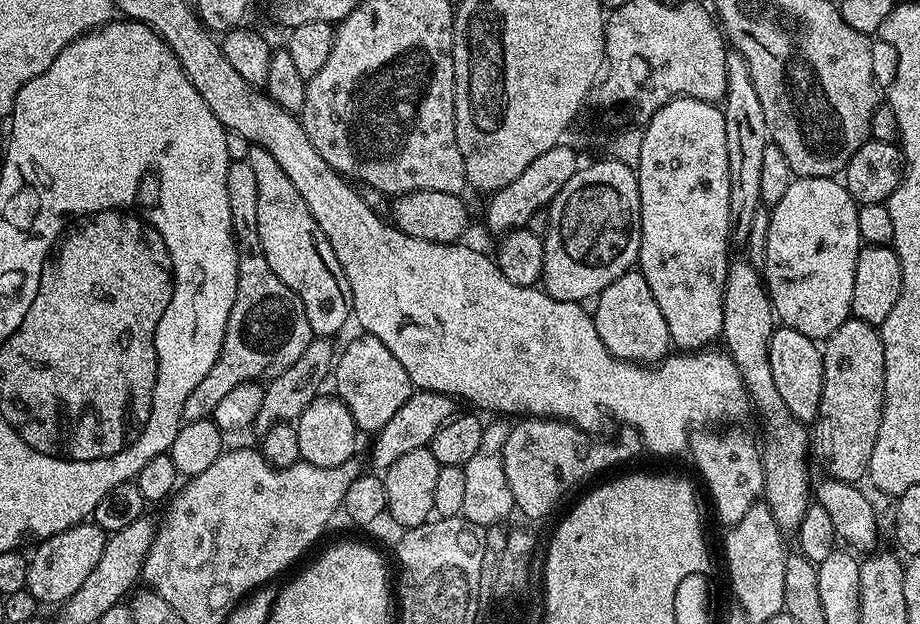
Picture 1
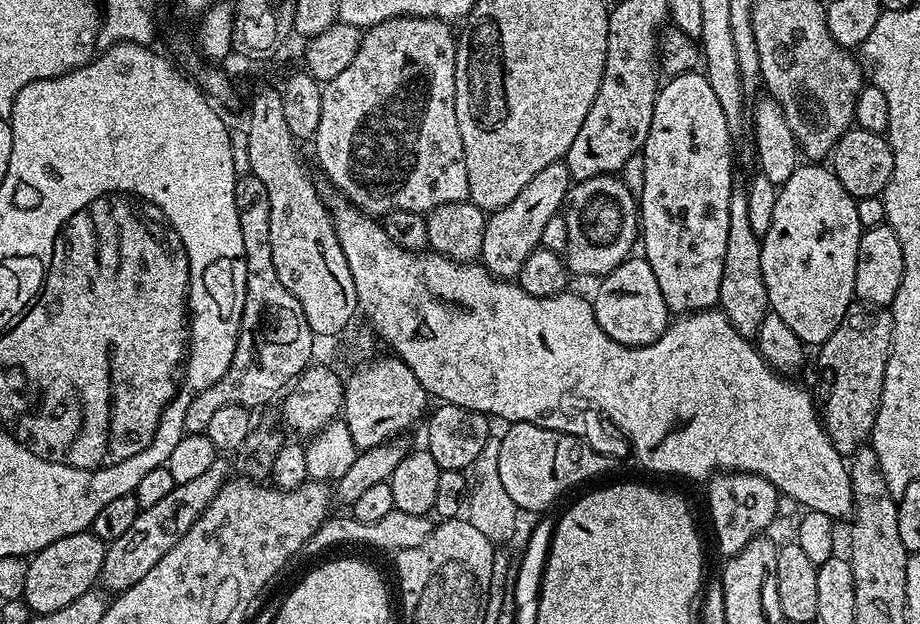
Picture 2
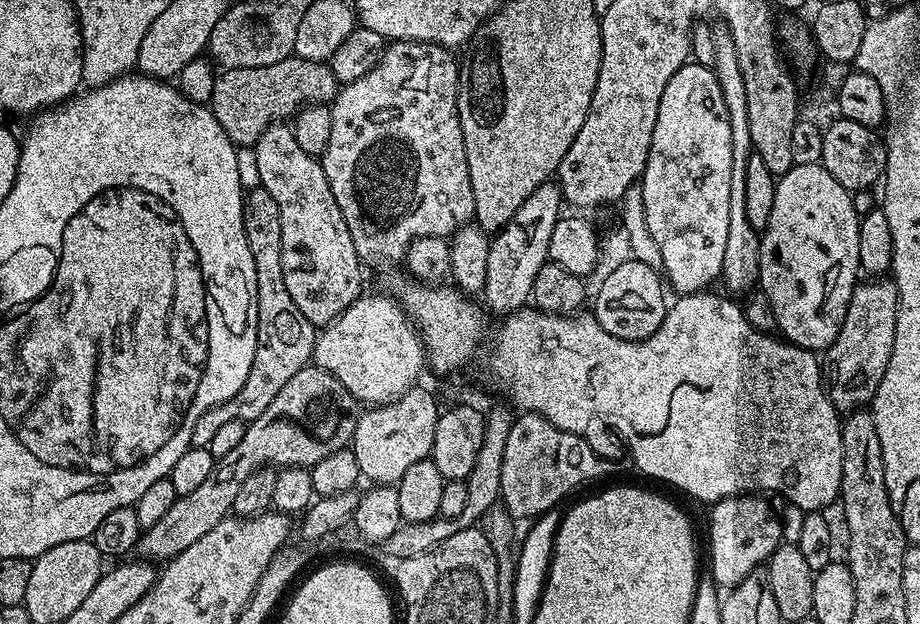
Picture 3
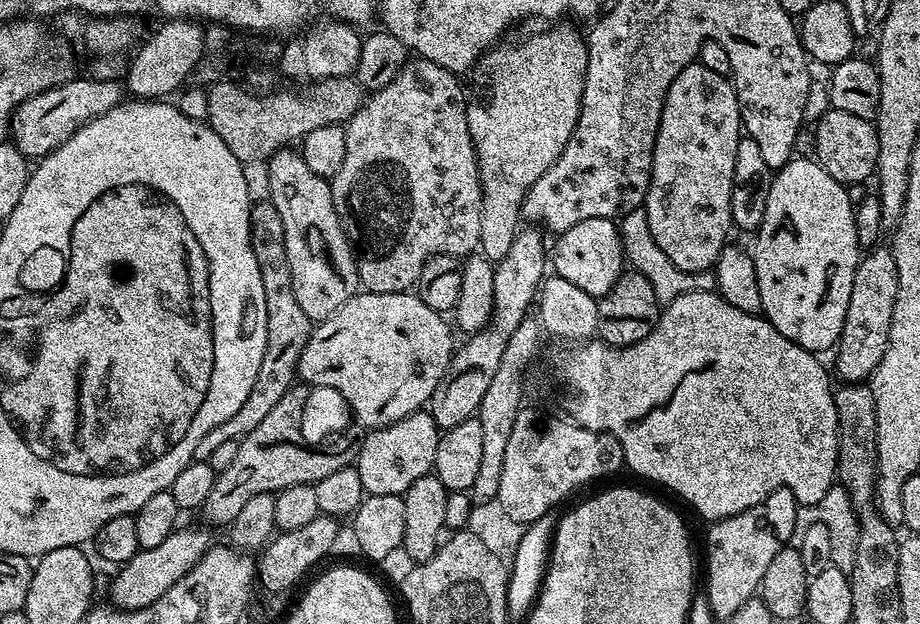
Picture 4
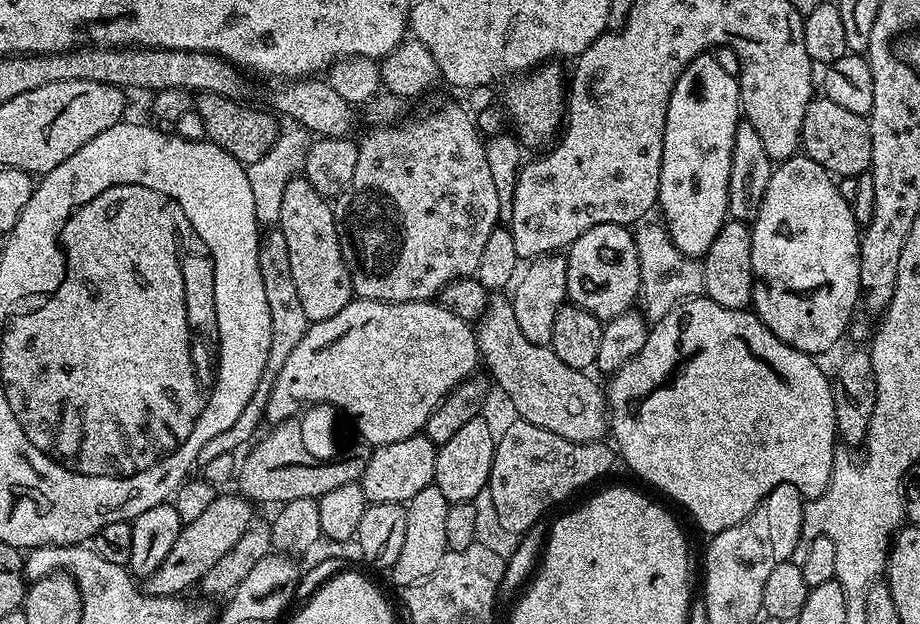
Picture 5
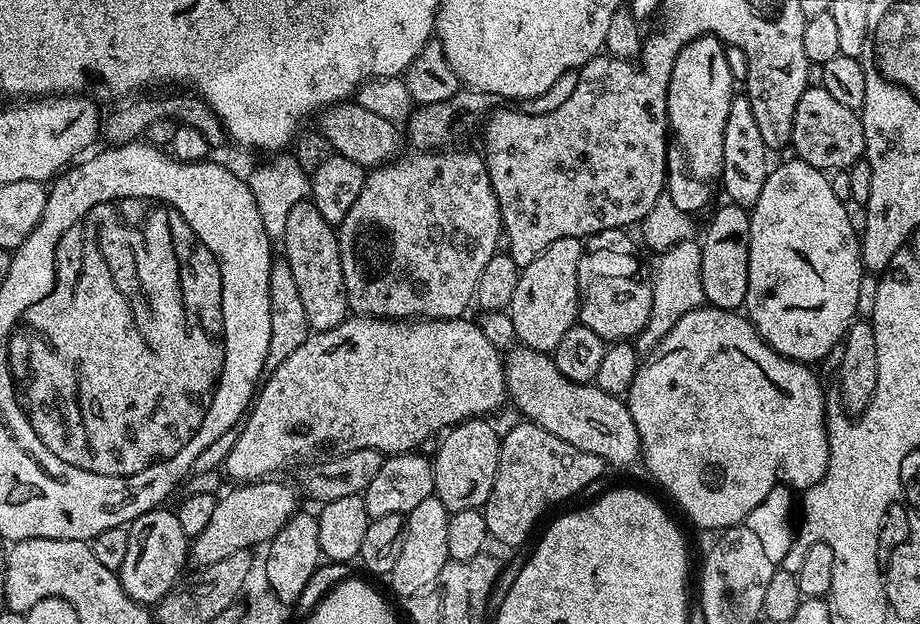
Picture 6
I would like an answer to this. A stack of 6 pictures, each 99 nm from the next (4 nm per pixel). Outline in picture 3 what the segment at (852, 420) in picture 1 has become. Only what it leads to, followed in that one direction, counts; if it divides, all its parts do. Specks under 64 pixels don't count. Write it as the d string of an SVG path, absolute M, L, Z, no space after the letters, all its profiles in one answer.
M872 278L867 281L869 284L864 282L857 283L855 290L852 292L850 298L850 306L846 310L846 318L842 322L842 326L838 330L838 334L834 338L834 342L828 349L823 353L822 356L822 375L825 381L830 382L827 385L828 397L832 400L832 405L835 406L841 413L847 414L853 410L863 409L865 406L871 405L874 394L878 390L878 386L882 382L882 378L886 374L886 366L890 362L890 354L892 353L892 347L894 346L894 330L896 329L896 315L898 314L898 290L896 289L895 283L888 278Z

